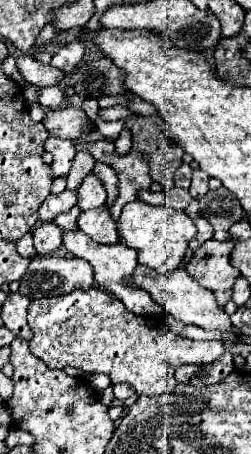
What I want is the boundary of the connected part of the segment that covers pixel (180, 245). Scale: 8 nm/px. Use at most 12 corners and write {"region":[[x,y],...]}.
{"region":[[127,203],[119,241],[157,273],[181,265],[197,231],[169,205]]}

